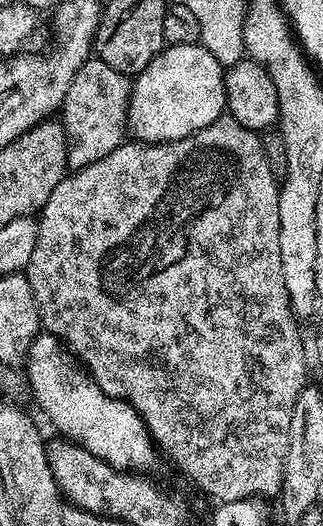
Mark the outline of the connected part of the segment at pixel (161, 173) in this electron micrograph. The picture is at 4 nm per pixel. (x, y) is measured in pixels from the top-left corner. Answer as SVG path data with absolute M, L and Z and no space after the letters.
M222 116L216 118L207 128L195 132L191 136L183 136L174 142L139 142L136 140L122 141L115 148L115 152L107 152L103 160L95 160L87 164L81 170L74 170L68 176L55 184L55 192L47 196L47 204L41 207L39 217L36 219L38 226L38 239L35 240L35 248L31 255L30 263L27 264L23 273L30 282L31 292L34 293L35 304L38 308L40 325L44 333L53 334L61 341L65 349L89 371L89 377L93 378L95 384L109 398L118 398L139 414L143 424L148 430L152 445L156 446L160 457L165 458L186 478L194 482L209 498L214 498L214 503L222 502L244 502L246 500L262 500L261 498L276 499L281 492L281 481L283 480L283 460L287 452L287 440L291 428L291 408L295 408L295 400L299 400L299 392L307 385L305 378L305 350L301 347L301 338L297 335L297 324L293 310L289 306L287 296L287 284L283 284L283 264L279 260L279 180L271 176L271 168L265 159L265 153L261 147L261 134L256 130L243 128L239 120Z

